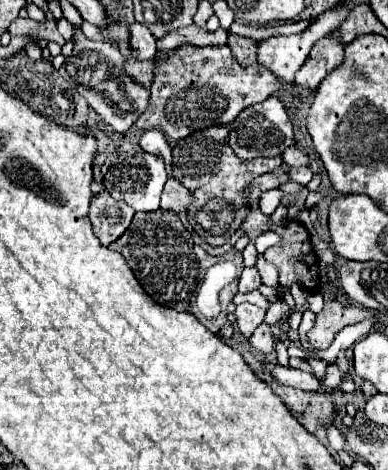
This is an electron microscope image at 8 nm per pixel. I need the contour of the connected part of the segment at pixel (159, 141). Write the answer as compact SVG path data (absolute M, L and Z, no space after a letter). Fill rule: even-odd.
M148 129L140 135L140 141L138 145L146 151L146 153L152 153L152 155L162 155L166 159L166 171L171 175L173 170L172 165L172 149L170 149L170 143L166 141L164 133L162 131L156 131L156 129Z

